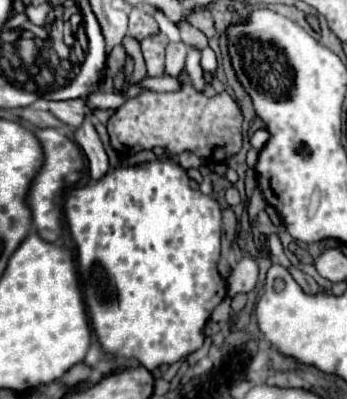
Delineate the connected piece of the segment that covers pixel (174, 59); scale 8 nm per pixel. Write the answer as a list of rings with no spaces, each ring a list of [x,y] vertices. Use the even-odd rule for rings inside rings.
[[[170,42],[166,46],[166,68],[164,68],[164,72],[170,72],[170,74],[184,72],[186,54],[188,54],[188,46],[186,44],[182,44],[182,42]]]

